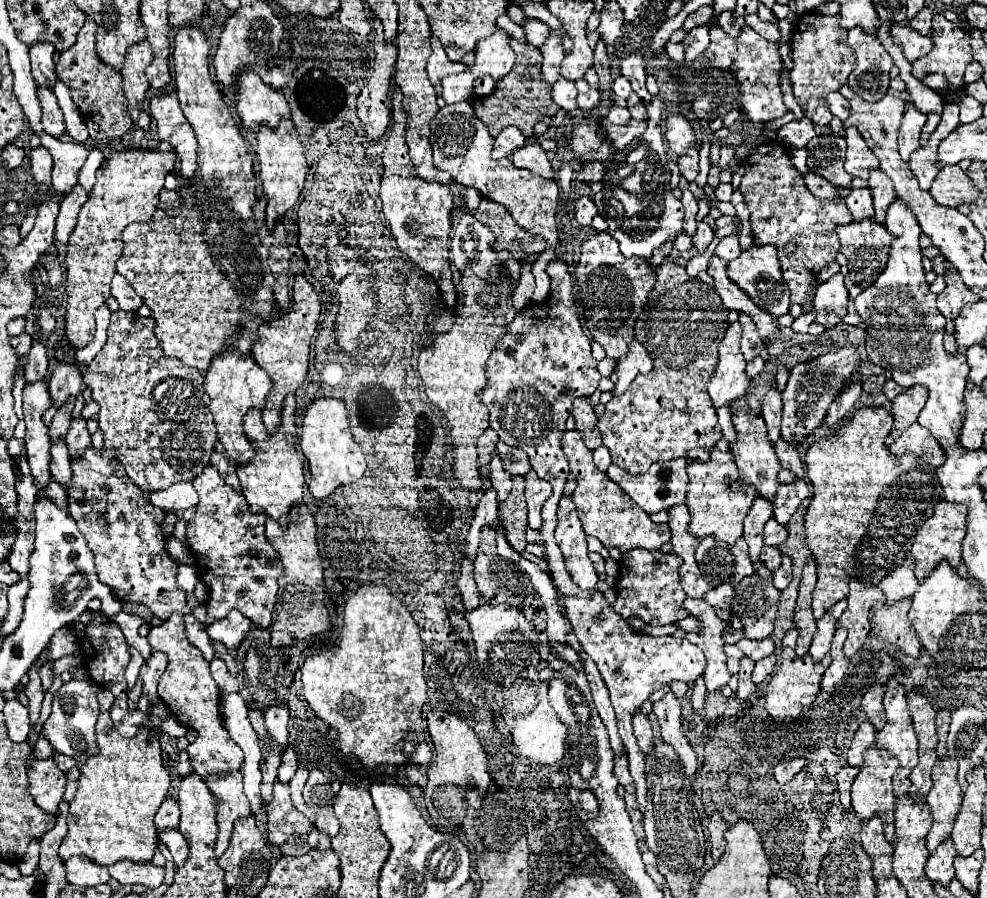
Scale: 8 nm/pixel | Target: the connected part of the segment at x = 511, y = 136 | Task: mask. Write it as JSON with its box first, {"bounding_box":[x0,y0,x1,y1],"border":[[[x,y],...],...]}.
{"bounding_box":[492,126,526,160],"border":[[[506,126],[494,140],[494,150],[492,150],[492,158],[500,160],[510,156],[514,150],[518,150],[520,146],[524,146],[526,138],[522,136],[522,132],[516,126]]]}

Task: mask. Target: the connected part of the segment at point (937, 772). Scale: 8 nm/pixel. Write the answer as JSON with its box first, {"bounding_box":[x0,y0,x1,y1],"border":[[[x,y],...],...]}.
{"bounding_box":[926,756,962,852],"border":[[[950,756],[938,758],[932,768],[932,790],[926,796],[926,802],[932,808],[932,828],[926,836],[928,850],[934,852],[938,844],[950,836],[952,824],[962,804],[962,790],[956,778],[958,762]]]}

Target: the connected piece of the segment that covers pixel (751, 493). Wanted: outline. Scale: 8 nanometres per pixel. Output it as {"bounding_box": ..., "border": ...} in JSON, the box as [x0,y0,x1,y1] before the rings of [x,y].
{"bounding_box":[686,448,756,544],"border":[[[714,448],[708,462],[694,460],[688,464],[688,476],[690,484],[686,506],[692,516],[692,522],[688,526],[690,534],[696,538],[712,536],[720,542],[734,544],[742,536],[742,522],[756,498],[756,490],[736,490],[736,482],[740,482],[740,472],[732,452],[722,452]]]}

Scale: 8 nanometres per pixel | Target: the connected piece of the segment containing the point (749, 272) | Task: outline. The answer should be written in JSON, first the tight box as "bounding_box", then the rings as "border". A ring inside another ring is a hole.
{"bounding_box":[728,246,792,318],"border":[[[752,246],[750,250],[742,252],[736,260],[728,264],[728,278],[736,282],[736,286],[742,288],[752,298],[752,302],[756,302],[756,306],[770,312],[772,318],[780,318],[782,314],[788,314],[790,304],[792,304],[790,290],[782,278],[776,246],[762,246],[762,248]]]}

